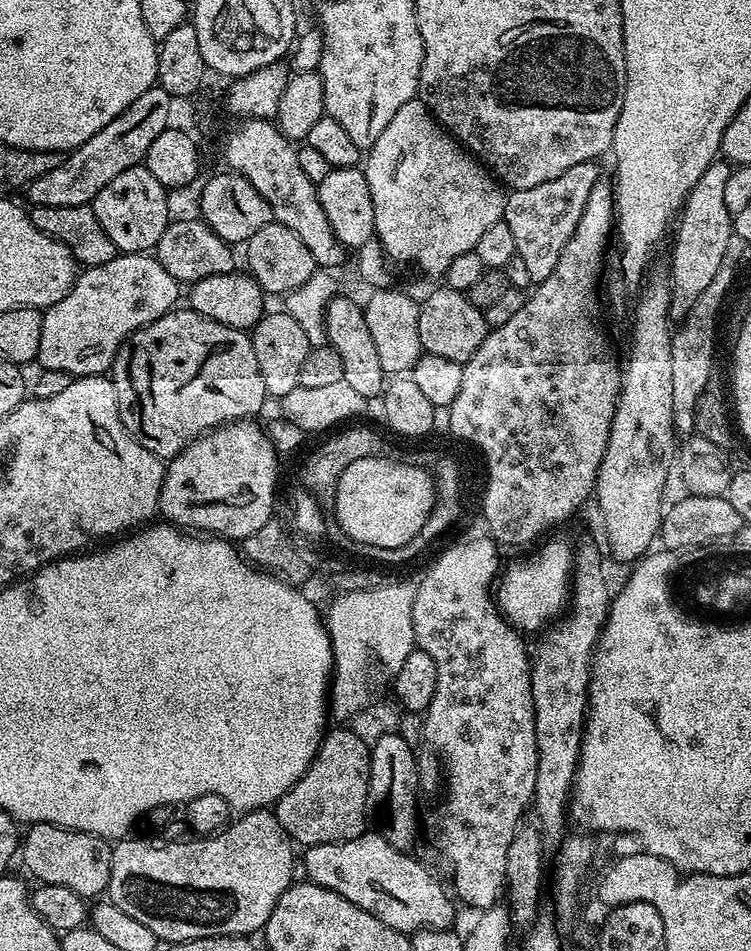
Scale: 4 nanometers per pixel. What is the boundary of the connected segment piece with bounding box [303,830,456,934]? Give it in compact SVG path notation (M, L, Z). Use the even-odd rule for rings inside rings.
M368 830L353 840L310 844L303 849L304 872L309 881L326 890L334 890L346 902L374 914L386 926L405 934L420 928L453 927L456 908L449 889L436 881L424 864L419 864L402 848L395 848L379 831ZM448 892L449 896L448 897Z

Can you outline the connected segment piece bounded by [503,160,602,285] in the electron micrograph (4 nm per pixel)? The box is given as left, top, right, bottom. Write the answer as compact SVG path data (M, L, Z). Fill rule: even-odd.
M590 160L578 162L578 166L570 166L566 174L558 174L558 178L550 178L550 182L507 193L503 220L506 226L510 226L516 255L527 265L533 285L554 274L554 266L558 266L558 258L562 258L562 250L566 250L566 242L570 242L574 230L578 230L582 210L586 210L586 201L590 199L590 190L594 190L602 178L600 166Z

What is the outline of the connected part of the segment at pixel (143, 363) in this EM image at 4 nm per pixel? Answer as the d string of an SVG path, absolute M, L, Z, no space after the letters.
M177 306L129 336L114 358L110 379L114 394L118 394L118 414L124 429L150 454L161 458L178 455L192 441L222 424L256 418L264 408L264 400L269 399L251 335L206 318L190 306Z

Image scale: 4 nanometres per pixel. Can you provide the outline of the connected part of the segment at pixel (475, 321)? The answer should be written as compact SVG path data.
M439 286L419 305L418 338L420 347L429 356L450 358L454 362L464 364L472 357L474 350L482 346L482 342L490 331L484 321L481 309L468 301L467 295L447 286Z

